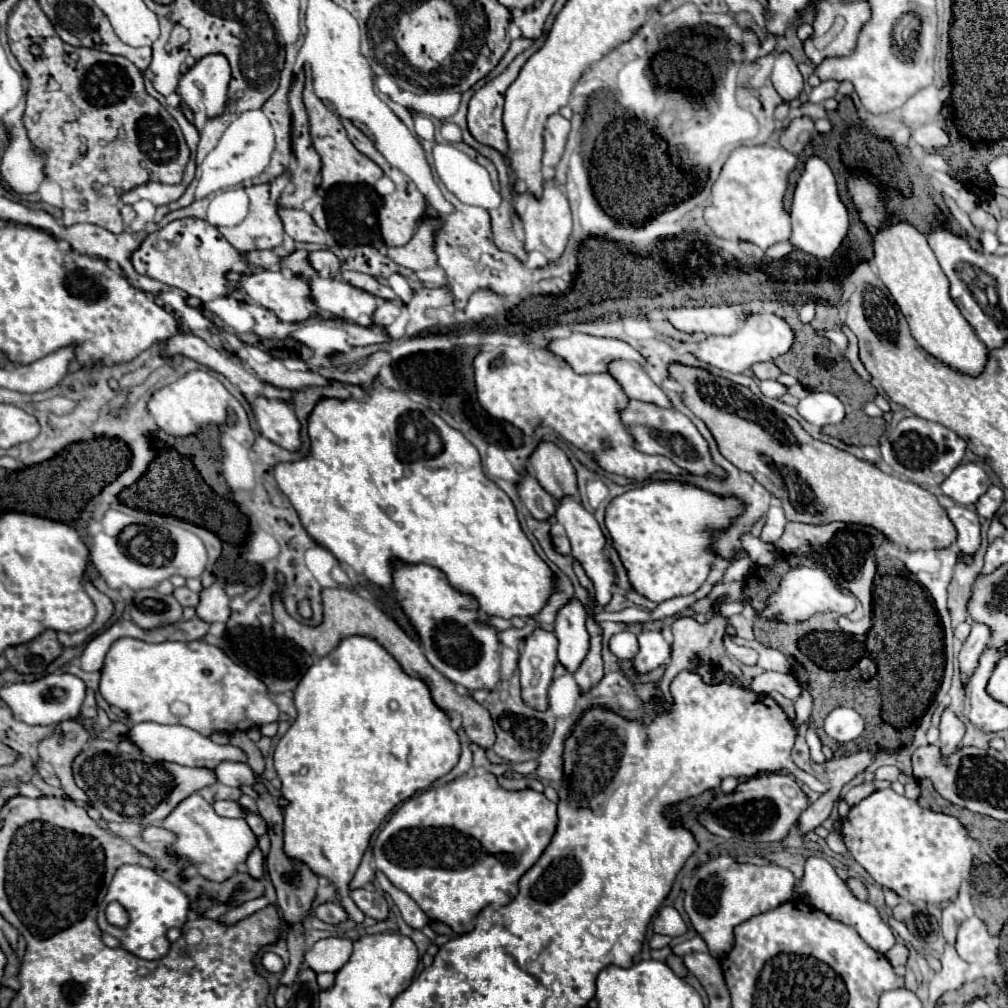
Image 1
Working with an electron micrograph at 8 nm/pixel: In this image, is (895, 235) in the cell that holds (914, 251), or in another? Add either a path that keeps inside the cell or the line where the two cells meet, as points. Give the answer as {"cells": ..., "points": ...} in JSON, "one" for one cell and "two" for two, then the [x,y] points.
{"cells":"one","points":[[904,237]]}

